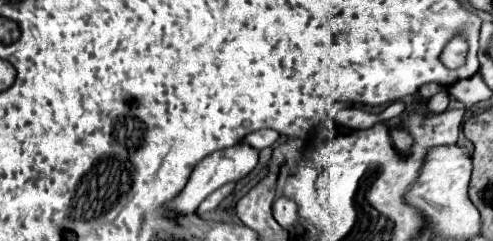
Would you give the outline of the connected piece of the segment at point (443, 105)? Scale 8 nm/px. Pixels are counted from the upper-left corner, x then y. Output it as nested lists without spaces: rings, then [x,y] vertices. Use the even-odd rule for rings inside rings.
[[[439,91],[437,95],[433,95],[428,100],[428,108],[432,113],[441,113],[447,109],[449,105],[449,95],[447,91]]]

